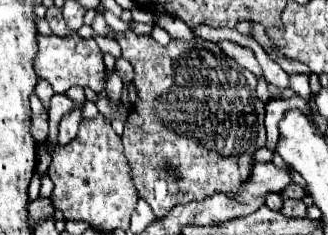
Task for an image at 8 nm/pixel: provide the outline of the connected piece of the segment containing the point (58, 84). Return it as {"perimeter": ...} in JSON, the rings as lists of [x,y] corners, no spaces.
{"perimeter":[[[78,33],[66,35],[66,37],[56,37],[56,35],[38,35],[38,53],[34,57],[34,71],[38,79],[44,79],[52,85],[54,93],[66,93],[68,87],[92,87],[92,91],[100,93],[104,97],[104,87],[106,87],[106,71],[104,71],[104,61],[102,61],[102,51],[96,45],[94,39],[82,39]]]}

